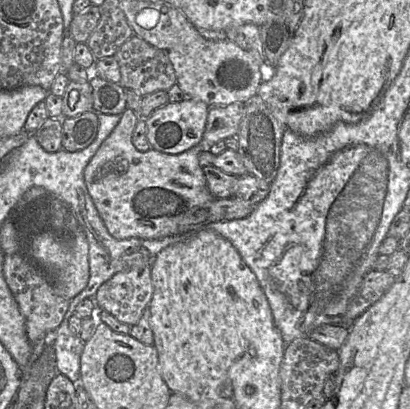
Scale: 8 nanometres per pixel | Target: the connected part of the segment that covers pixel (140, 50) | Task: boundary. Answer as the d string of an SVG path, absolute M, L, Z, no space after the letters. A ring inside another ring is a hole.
M135 34L114 56L120 68L120 86L140 96L167 91L177 83L167 54Z

